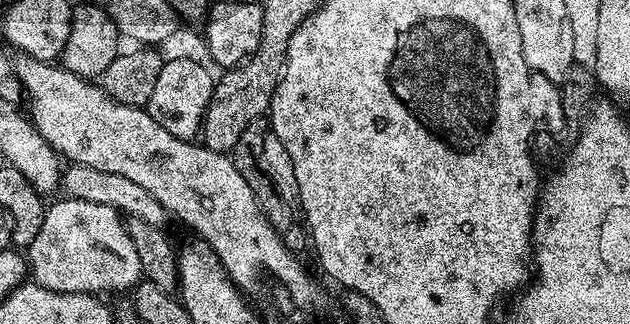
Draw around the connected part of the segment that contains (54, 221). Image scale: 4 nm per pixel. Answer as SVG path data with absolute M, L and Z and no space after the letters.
M59 199L45 207L42 230L38 230L34 242L30 242L26 250L27 271L30 273L31 283L55 292L89 294L120 292L123 288L135 289L136 285L141 283L142 273L138 262L138 250L134 250L134 242L130 242L125 217L110 206L102 206L102 202Z

